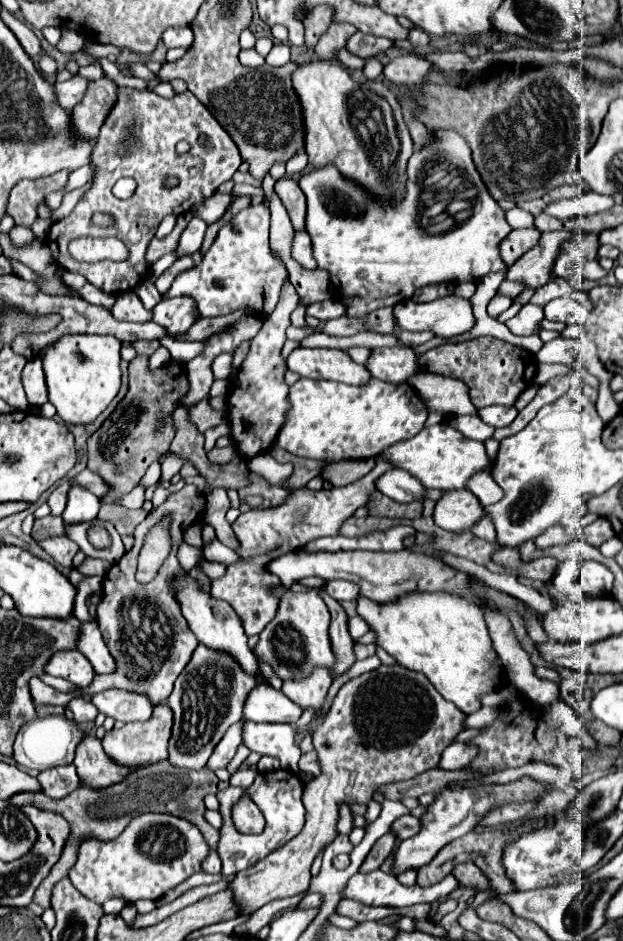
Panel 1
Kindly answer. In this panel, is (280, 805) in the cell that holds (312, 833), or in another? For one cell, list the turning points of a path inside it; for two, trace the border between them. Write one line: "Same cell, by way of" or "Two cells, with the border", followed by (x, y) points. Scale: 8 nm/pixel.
Two cells, with the border (272, 851), (277, 851), (280, 847), (283, 847), (288, 841), (299, 835), (300, 831), (304, 828), (306, 808), (303, 802), (303, 792), (305, 784)

